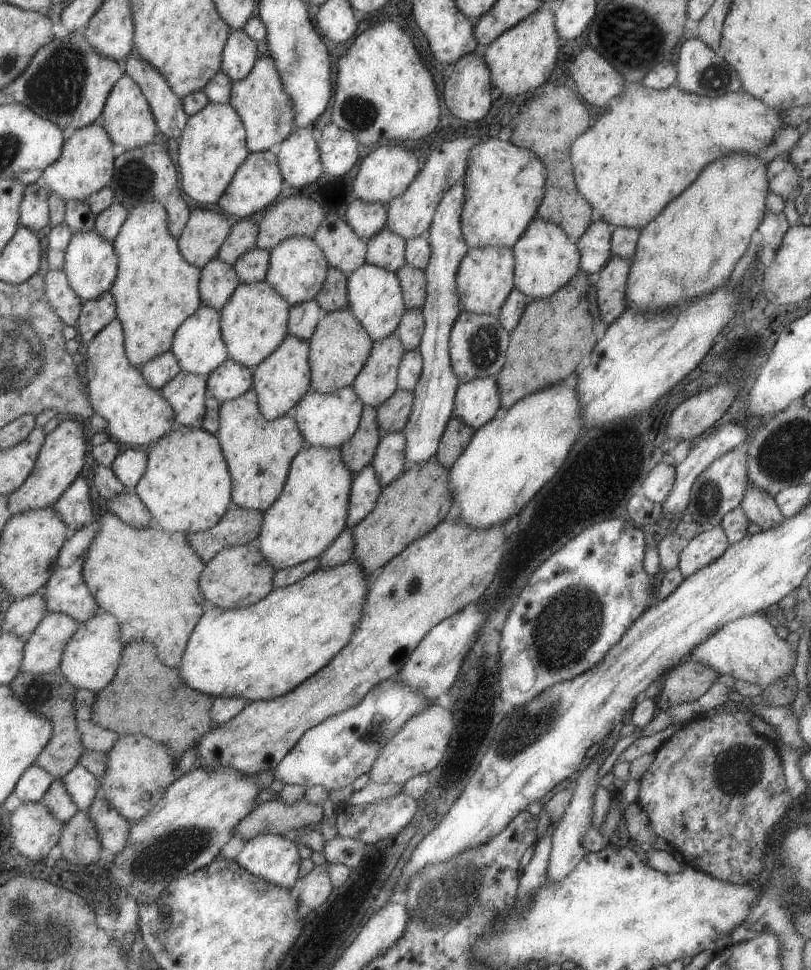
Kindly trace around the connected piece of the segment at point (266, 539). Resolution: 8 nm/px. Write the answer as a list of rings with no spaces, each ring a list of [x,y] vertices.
[[[303,445],[291,462],[286,484],[278,500],[263,512],[261,533],[255,542],[275,570],[319,557],[334,542],[344,527],[348,526],[347,514],[353,480],[354,474],[345,465],[338,447]]]

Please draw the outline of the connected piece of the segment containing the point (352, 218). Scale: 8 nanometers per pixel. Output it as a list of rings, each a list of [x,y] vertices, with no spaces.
[[[356,198],[342,213],[351,229],[365,241],[387,228],[387,206]]]

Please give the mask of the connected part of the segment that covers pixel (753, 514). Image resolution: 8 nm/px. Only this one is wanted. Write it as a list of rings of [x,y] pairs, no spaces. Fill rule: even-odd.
[[[750,482],[740,506],[744,509],[749,521],[764,531],[779,527],[785,521],[785,516],[776,504],[775,498],[754,488]]]

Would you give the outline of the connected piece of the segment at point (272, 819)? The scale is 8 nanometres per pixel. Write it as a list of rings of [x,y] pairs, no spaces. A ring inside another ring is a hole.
[[[304,798],[293,804],[275,799],[258,805],[236,826],[235,835],[250,840],[258,835],[284,835],[300,827],[318,825],[324,818],[322,804],[310,803]]]

